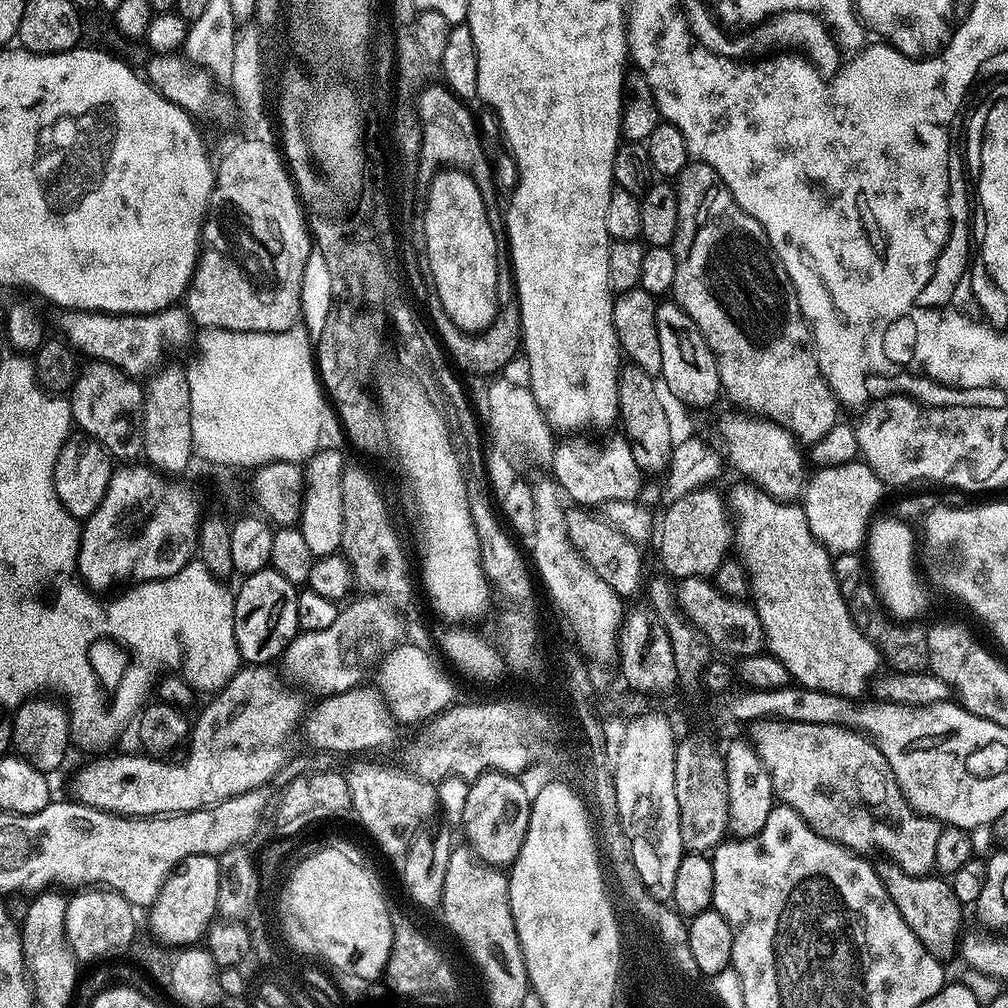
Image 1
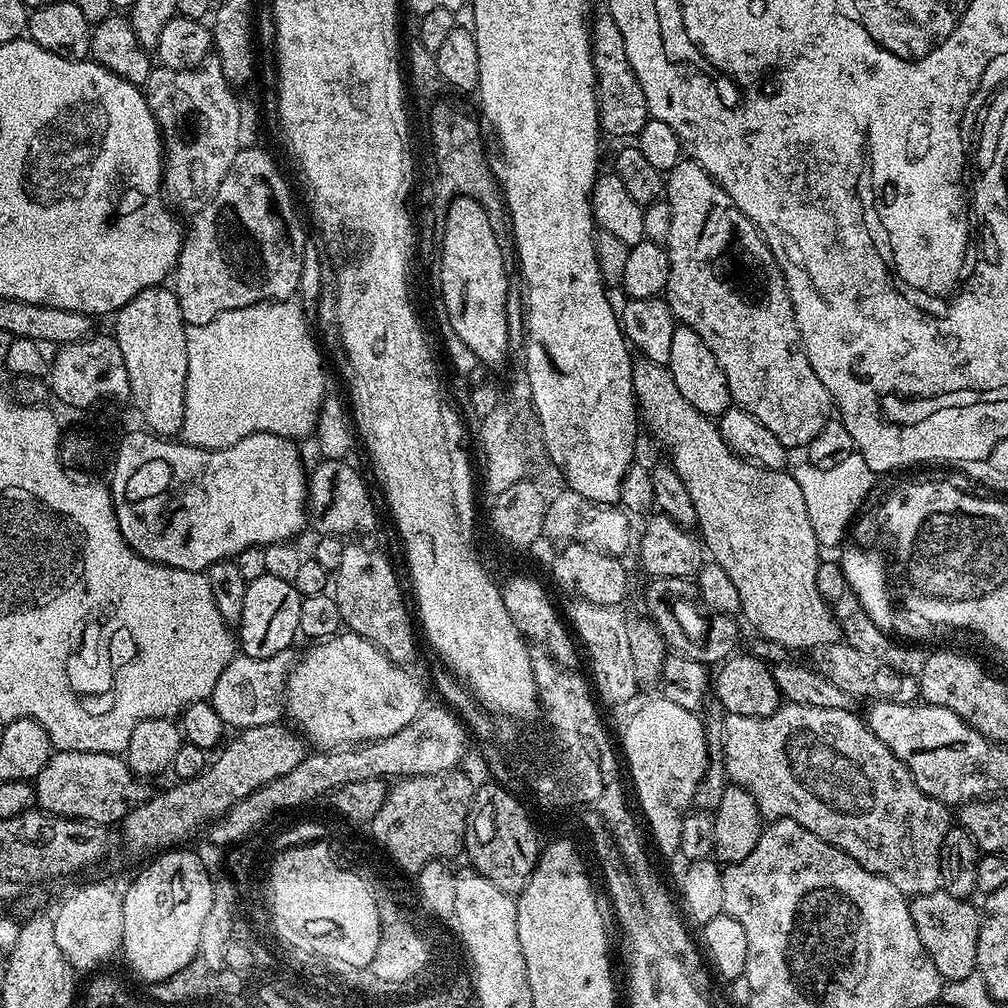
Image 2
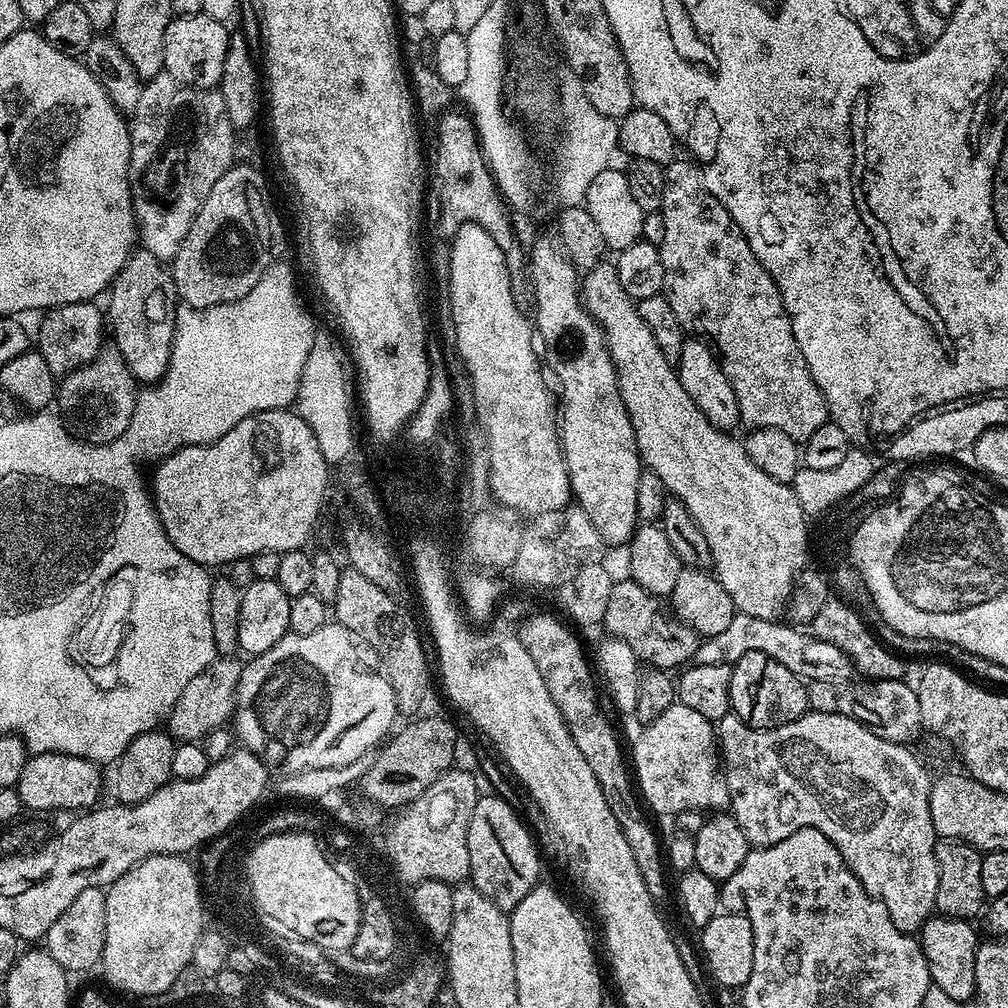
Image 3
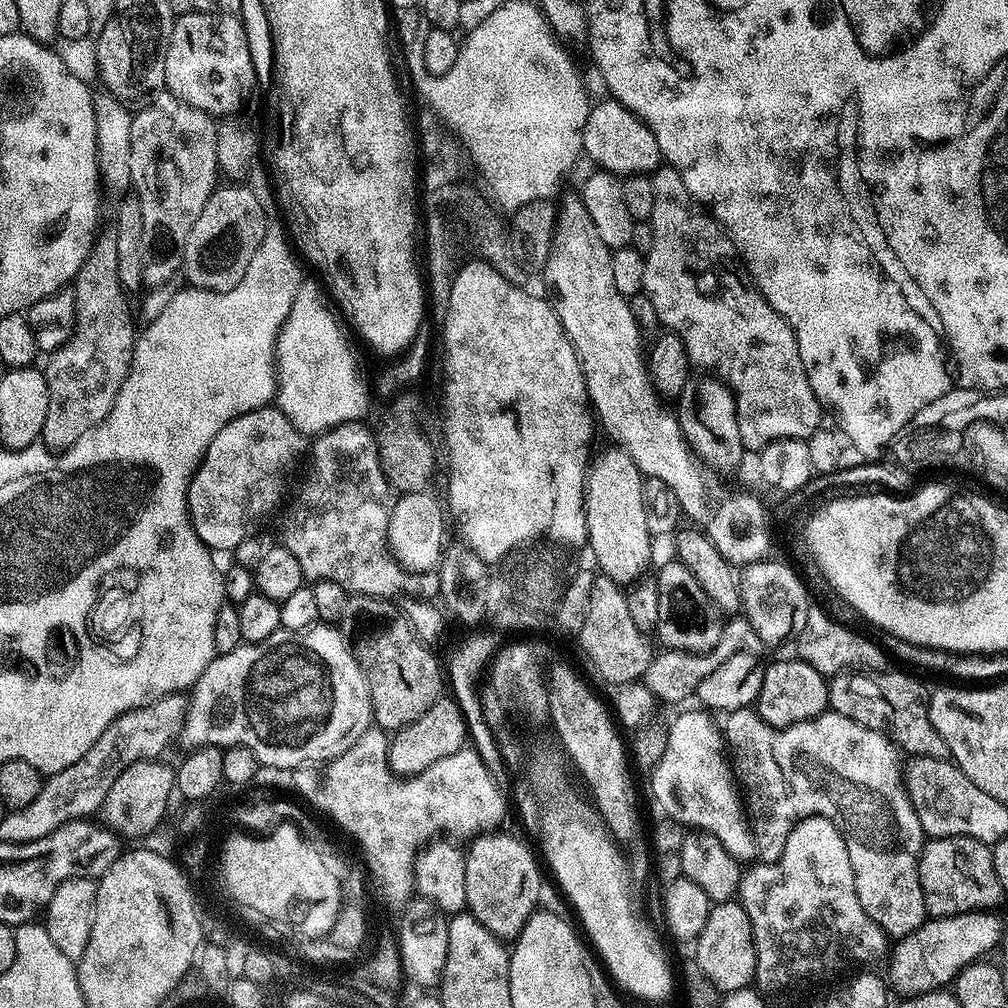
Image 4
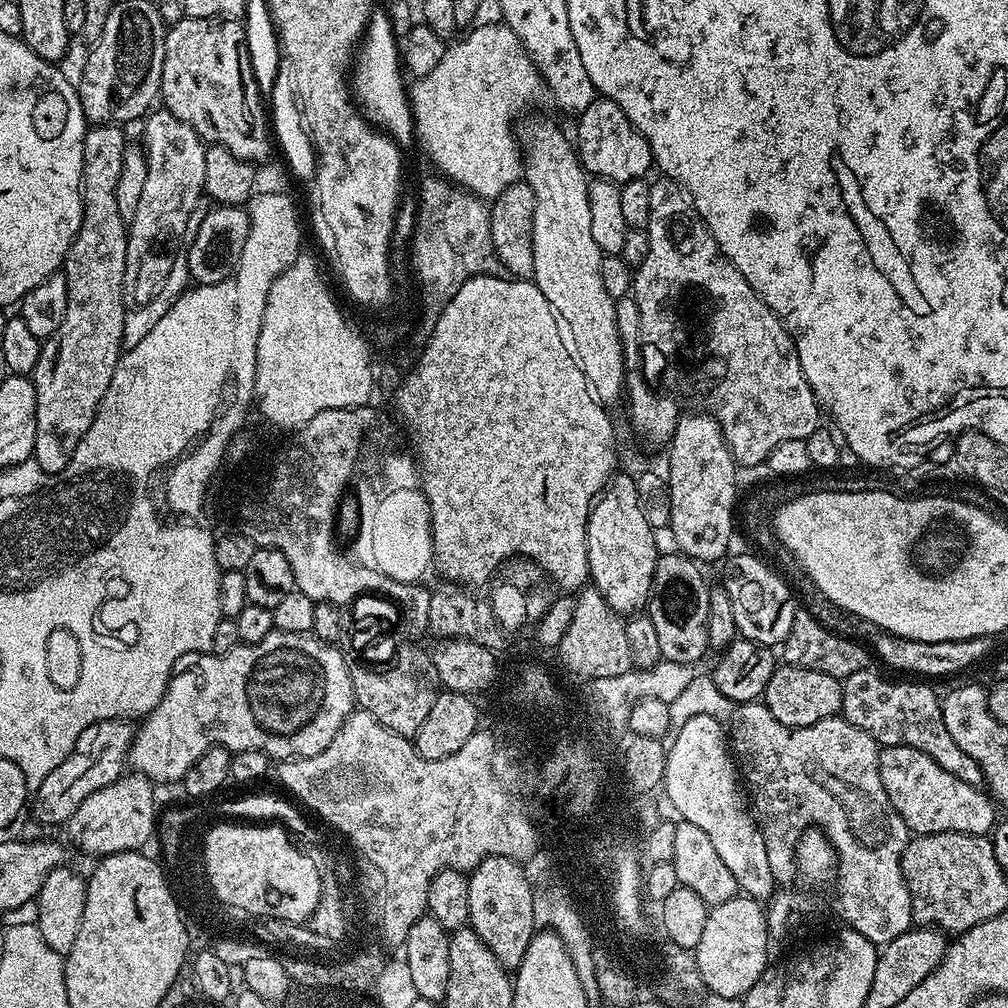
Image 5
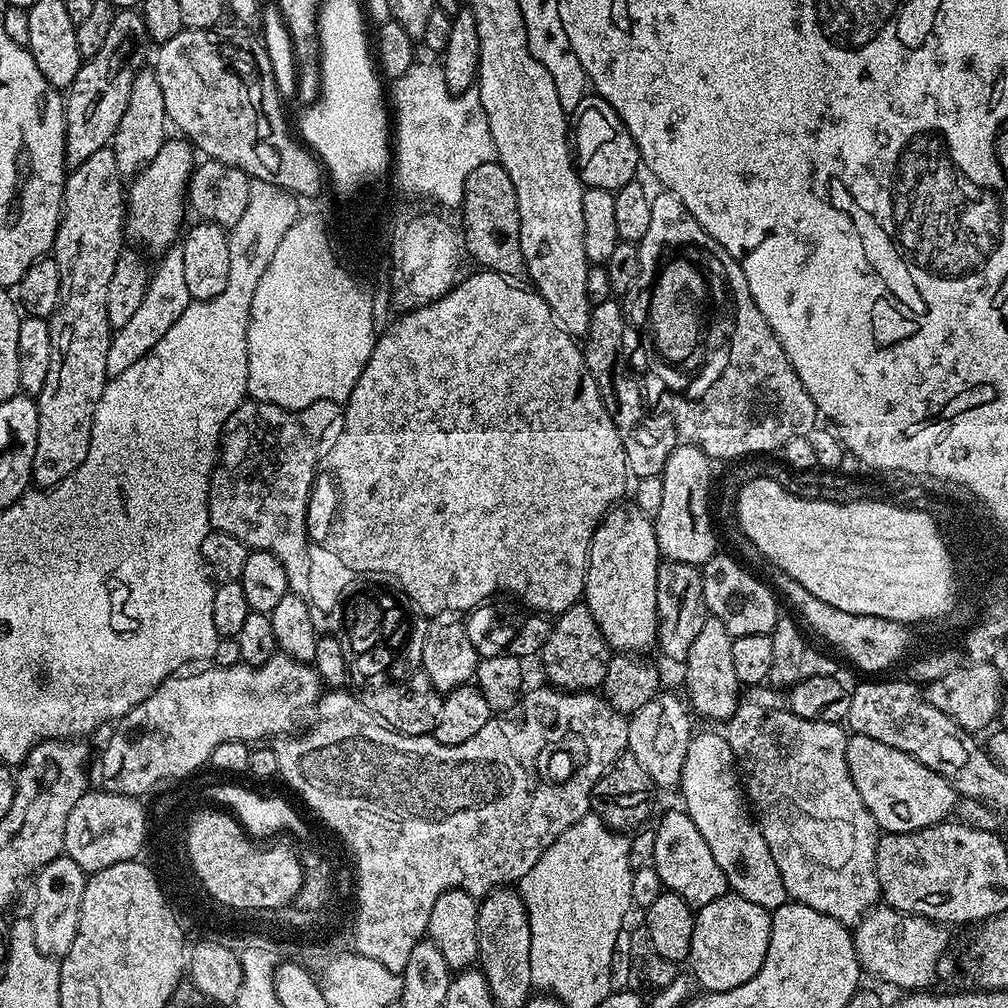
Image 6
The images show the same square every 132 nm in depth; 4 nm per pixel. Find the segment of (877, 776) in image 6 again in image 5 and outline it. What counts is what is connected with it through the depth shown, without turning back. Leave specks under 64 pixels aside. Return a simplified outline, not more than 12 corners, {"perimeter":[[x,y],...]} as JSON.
{"perimeter":[[905,744],[878,774],[909,833],[988,836],[987,791]]}

